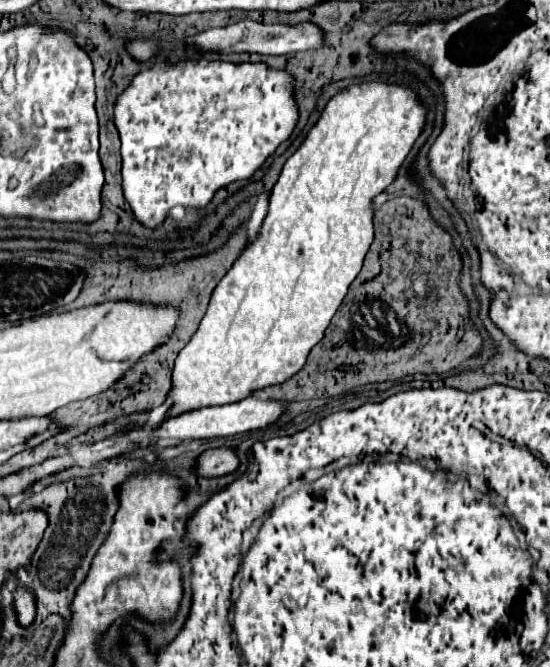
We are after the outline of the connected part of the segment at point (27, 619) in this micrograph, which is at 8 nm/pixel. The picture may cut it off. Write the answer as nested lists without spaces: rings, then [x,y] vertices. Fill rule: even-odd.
[[[20,590],[16,596],[16,612],[20,626],[30,626],[34,620],[34,596],[30,590]]]

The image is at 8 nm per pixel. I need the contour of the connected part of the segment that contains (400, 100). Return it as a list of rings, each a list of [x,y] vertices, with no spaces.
[[[366,82],[366,84],[352,84],[346,90],[342,90],[340,94],[336,94],[326,108],[320,114],[320,120],[314,124],[314,128],[308,132],[306,140],[302,142],[302,146],[286,160],[282,174],[276,182],[276,186],[272,188],[270,194],[270,208],[268,208],[268,216],[262,224],[262,232],[258,236],[256,242],[252,242],[242,254],[240,258],[236,258],[234,266],[228,270],[228,274],[220,280],[220,284],[214,288],[212,298],[210,298],[210,306],[206,310],[206,316],[200,322],[198,332],[192,336],[192,340],[186,344],[186,348],[178,354],[176,358],[176,366],[174,366],[174,374],[172,374],[172,390],[168,400],[172,402],[172,410],[170,414],[182,414],[194,408],[202,408],[202,406],[216,406],[216,404],[228,404],[228,402],[238,402],[242,398],[246,398],[252,390],[260,390],[272,384],[280,384],[284,380],[288,380],[290,376],[294,376],[306,362],[308,352],[312,350],[314,344],[318,344],[324,336],[324,330],[330,324],[330,318],[336,314],[338,306],[342,304],[348,286],[352,284],[352,280],[358,276],[360,268],[362,268],[362,260],[368,252],[368,246],[374,238],[374,228],[372,228],[372,200],[388,186],[392,184],[392,180],[396,178],[396,172],[402,164],[402,160],[406,158],[406,154],[410,152],[412,144],[416,142],[420,130],[424,126],[424,108],[422,104],[416,100],[416,96],[404,88],[404,86],[392,86],[386,82]]]

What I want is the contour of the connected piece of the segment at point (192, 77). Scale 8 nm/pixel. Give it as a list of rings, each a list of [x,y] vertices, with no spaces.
[[[166,58],[154,62],[152,66],[146,66],[146,70],[140,70],[134,74],[132,82],[124,88],[122,94],[118,94],[116,104],[114,104],[114,124],[120,134],[120,154],[122,154],[122,188],[124,188],[124,198],[130,204],[136,220],[150,228],[156,230],[164,224],[164,220],[170,216],[170,210],[174,206],[184,206],[184,208],[196,208],[196,210],[206,210],[206,206],[212,202],[214,194],[236,182],[236,180],[250,180],[262,166],[268,162],[268,158],[276,152],[276,148],[288,140],[298,124],[298,104],[296,104],[296,84],[294,76],[288,70],[274,70],[264,62],[224,62],[224,60],[208,60],[208,58],[198,58],[198,60],[182,60],[182,62],[170,62]]]

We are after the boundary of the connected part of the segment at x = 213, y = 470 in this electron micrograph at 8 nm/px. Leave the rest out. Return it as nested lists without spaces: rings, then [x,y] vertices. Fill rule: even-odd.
[[[214,448],[198,456],[194,472],[202,478],[216,478],[234,472],[236,466],[238,466],[238,458],[230,448]]]

